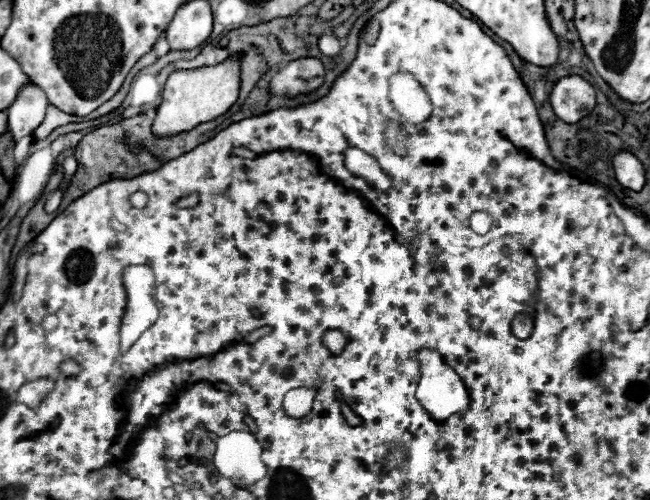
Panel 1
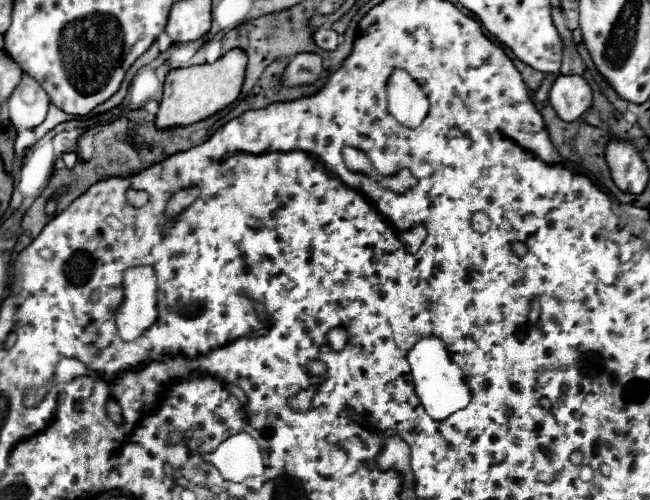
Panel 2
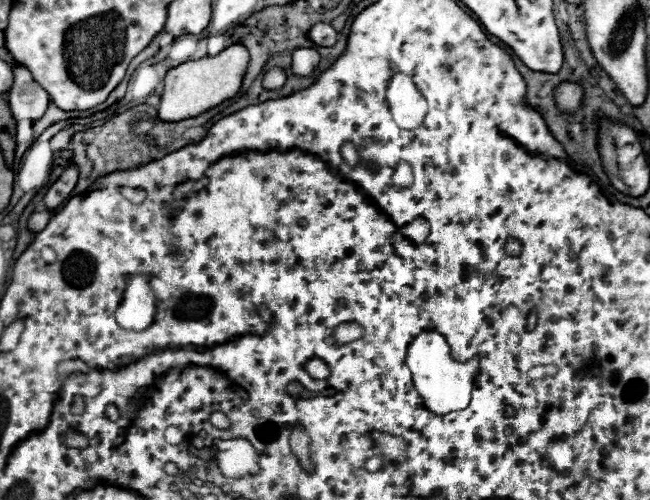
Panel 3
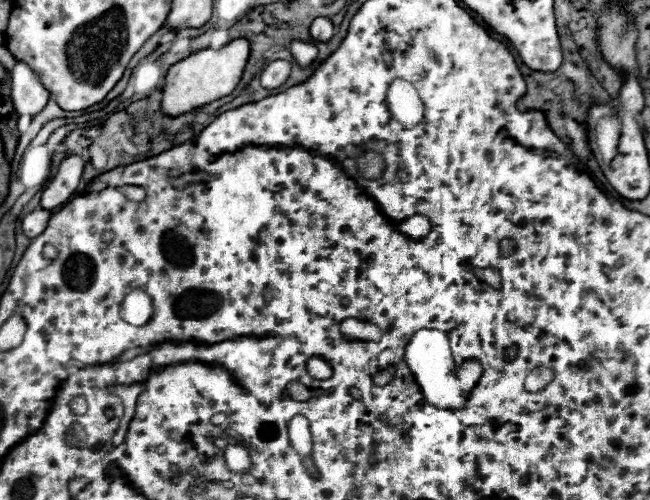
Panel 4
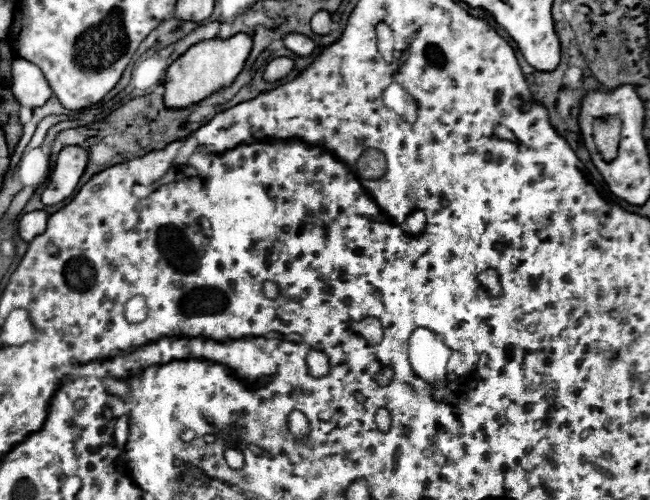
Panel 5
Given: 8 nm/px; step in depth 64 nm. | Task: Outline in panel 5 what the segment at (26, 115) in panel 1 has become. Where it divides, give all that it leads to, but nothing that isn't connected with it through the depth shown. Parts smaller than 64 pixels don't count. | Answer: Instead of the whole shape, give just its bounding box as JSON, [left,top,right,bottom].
[12,56,52,108]

